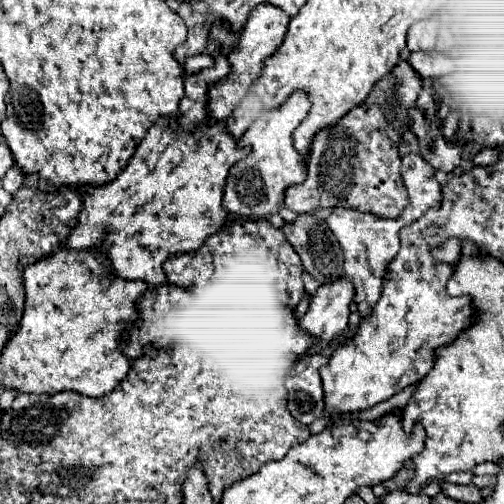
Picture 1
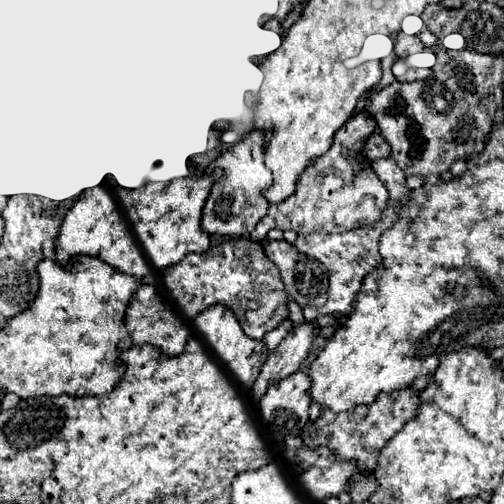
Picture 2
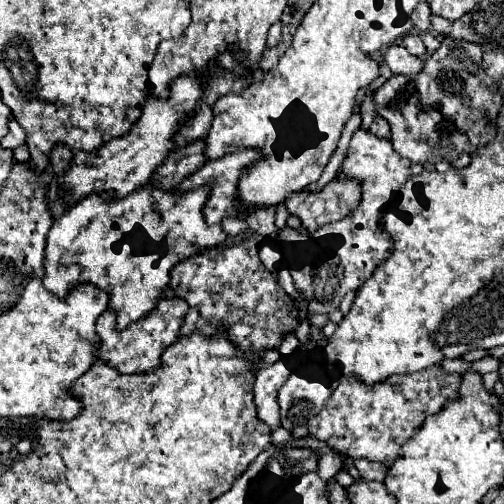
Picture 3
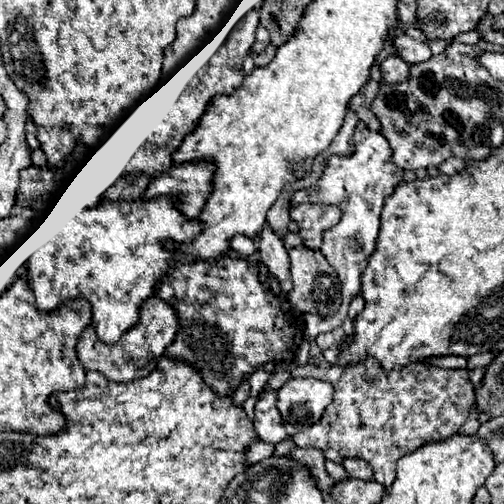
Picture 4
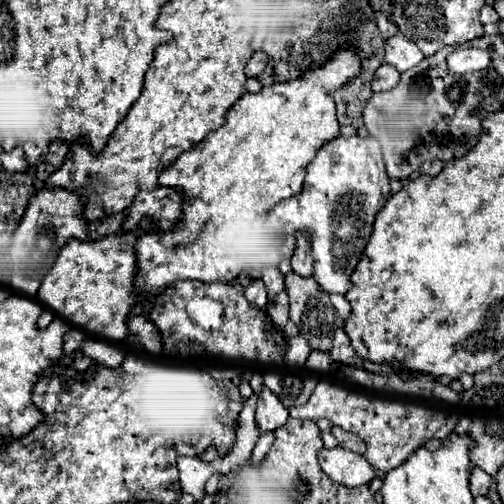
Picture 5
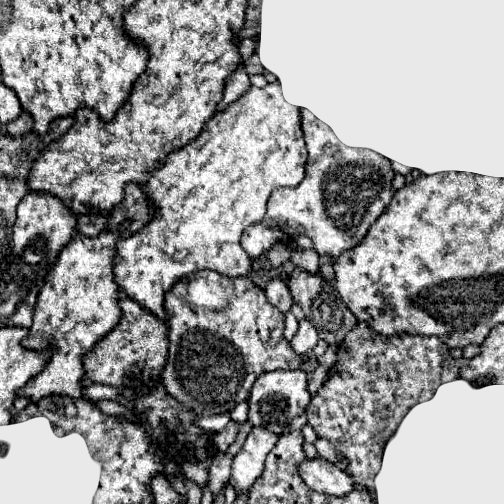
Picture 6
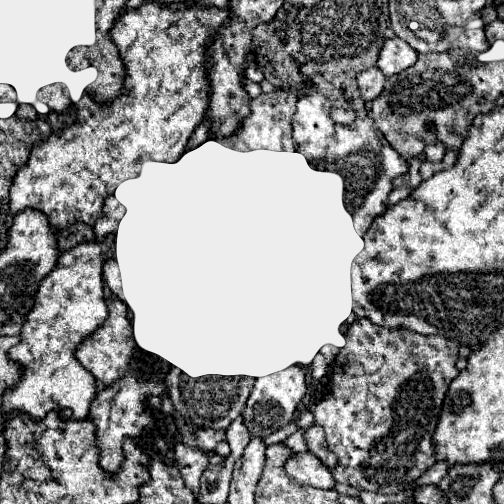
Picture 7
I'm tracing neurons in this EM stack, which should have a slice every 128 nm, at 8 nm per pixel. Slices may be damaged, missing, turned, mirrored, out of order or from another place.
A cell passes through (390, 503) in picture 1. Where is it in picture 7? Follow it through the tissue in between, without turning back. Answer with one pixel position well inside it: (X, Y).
(305, 468)

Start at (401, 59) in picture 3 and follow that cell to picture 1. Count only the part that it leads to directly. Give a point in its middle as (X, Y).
(427, 64)

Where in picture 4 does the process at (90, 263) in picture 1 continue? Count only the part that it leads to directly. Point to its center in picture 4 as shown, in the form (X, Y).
(16, 356)

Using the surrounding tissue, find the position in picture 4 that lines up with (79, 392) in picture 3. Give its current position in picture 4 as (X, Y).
(81, 395)

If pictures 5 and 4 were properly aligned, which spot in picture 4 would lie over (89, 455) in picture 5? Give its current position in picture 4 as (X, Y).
(88, 478)

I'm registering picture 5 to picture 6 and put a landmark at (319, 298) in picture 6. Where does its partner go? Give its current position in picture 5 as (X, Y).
(313, 316)

